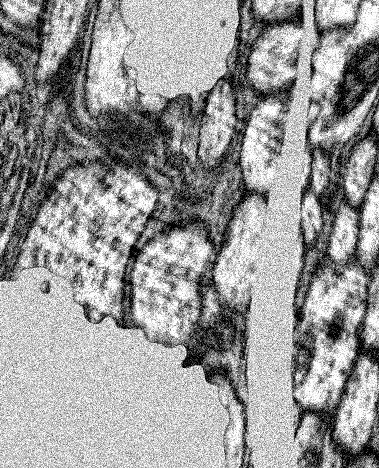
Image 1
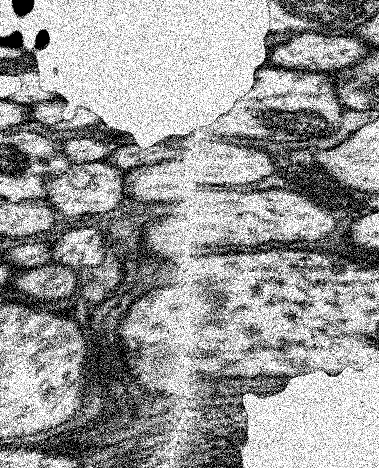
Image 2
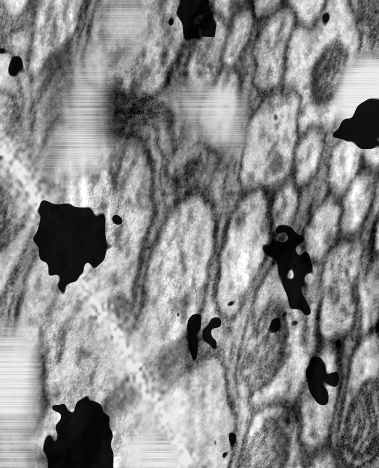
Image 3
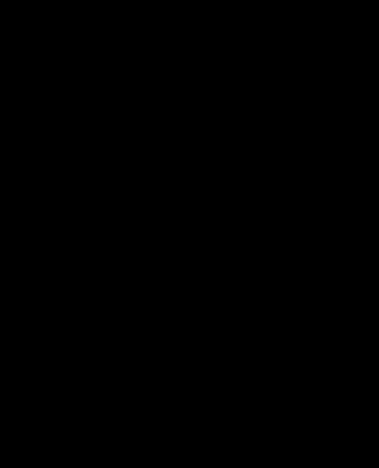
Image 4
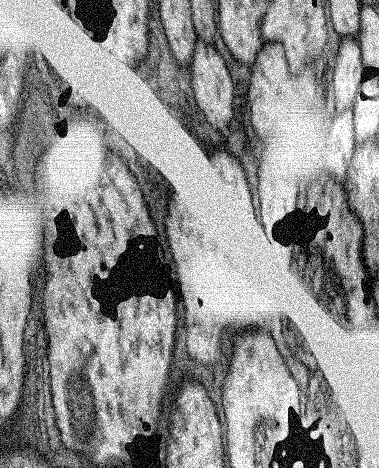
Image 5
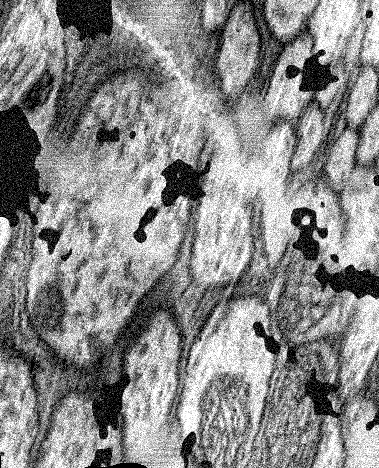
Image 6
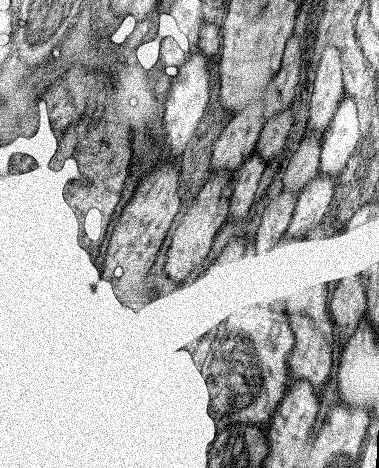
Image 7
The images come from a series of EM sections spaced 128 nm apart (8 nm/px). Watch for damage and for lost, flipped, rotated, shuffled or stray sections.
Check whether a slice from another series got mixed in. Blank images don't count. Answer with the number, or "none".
none

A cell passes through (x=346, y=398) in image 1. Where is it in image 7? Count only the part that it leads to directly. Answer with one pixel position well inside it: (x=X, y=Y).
(x=290, y=427)

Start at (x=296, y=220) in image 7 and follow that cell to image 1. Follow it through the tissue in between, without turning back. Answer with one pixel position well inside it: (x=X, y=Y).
(x=375, y=217)

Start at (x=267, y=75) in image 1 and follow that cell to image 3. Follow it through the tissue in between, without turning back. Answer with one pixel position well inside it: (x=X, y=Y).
(x=268, y=51)

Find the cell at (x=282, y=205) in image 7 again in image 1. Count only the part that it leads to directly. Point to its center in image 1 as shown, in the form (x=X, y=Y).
(x=346, y=227)

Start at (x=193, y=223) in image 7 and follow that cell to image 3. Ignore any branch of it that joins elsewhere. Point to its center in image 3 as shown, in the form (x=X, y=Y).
(x=248, y=236)

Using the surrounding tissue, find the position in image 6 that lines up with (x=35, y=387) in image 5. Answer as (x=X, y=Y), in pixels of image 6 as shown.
(x=15, y=299)

